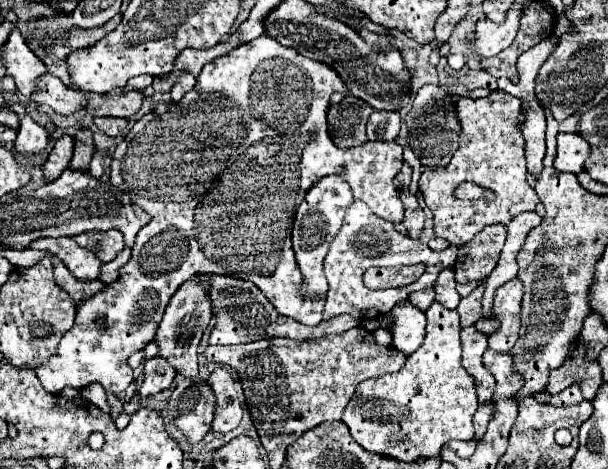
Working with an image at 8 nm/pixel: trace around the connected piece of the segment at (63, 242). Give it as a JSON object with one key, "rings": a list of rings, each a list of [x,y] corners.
{"rings":[[[68,236],[42,238],[42,240],[36,240],[34,244],[30,244],[30,248],[48,250],[48,252],[56,254],[66,264],[66,268],[72,272],[72,276],[76,280],[96,280],[100,276],[102,260],[98,260],[98,256],[94,252],[84,250],[78,244],[74,244],[74,240]]]}

